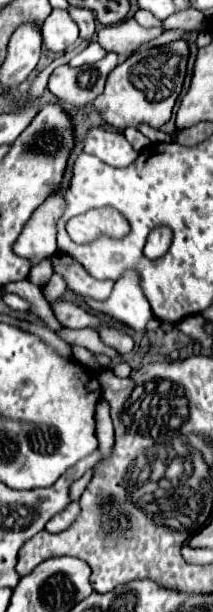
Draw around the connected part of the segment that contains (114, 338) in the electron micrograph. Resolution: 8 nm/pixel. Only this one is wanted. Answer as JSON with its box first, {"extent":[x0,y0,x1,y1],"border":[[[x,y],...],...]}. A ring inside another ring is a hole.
{"extent":[99,327,133,355],"border":[[[109,327],[109,329],[99,329],[99,335],[101,335],[101,341],[103,341],[105,345],[113,347],[119,355],[125,355],[125,353],[133,351],[133,339],[131,339],[127,333],[119,331],[119,329],[113,329],[113,327]]]}

